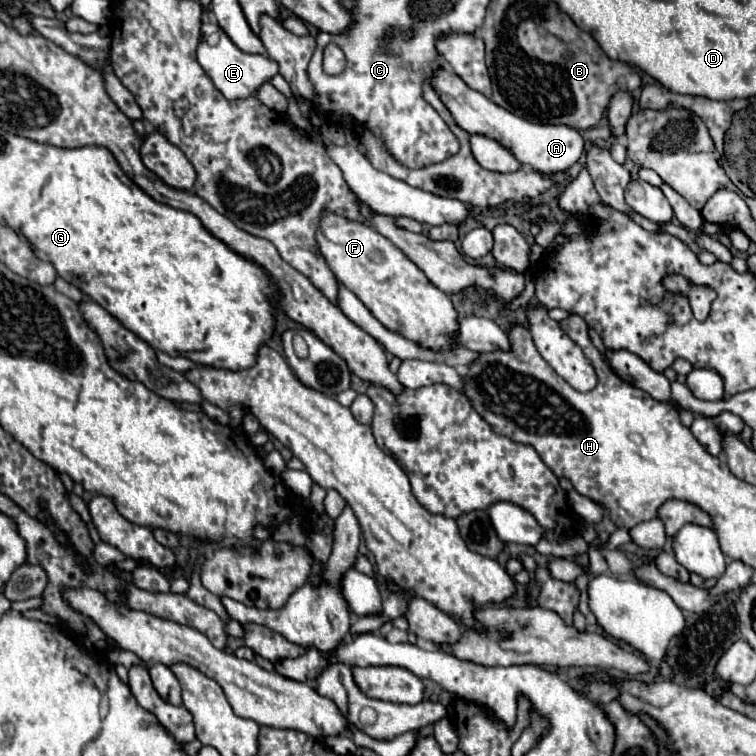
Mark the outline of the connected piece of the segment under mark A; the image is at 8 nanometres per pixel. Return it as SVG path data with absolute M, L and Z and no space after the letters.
M440 68L436 76L430 80L430 84L438 90L442 102L452 112L454 120L460 128L464 128L468 134L482 134L496 142L500 142L506 150L510 150L516 160L524 166L530 166L538 170L540 174L556 174L566 172L584 152L584 140L578 130L568 126L554 126L554 124L532 124L528 120L522 120L520 116L504 110L502 106L494 104L484 94L468 88L460 76L454 72Z

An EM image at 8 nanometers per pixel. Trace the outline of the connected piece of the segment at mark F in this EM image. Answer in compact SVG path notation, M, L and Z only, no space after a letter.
M324 210L320 228L316 230L316 242L338 282L354 292L388 330L434 350L454 346L450 344L450 332L454 332L458 314L452 300L442 290L434 288L424 272L390 240L360 220L348 220Z

